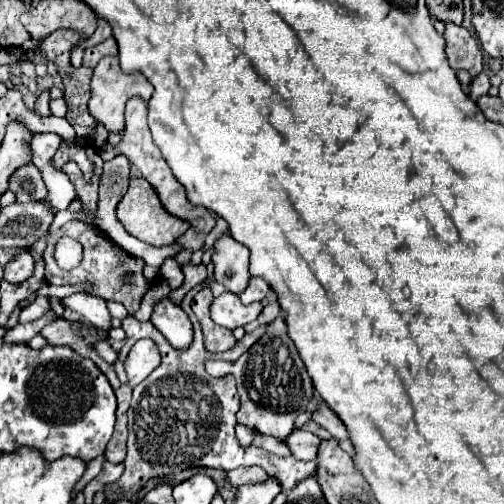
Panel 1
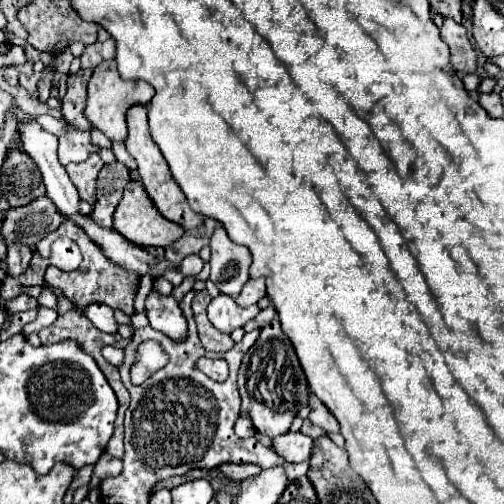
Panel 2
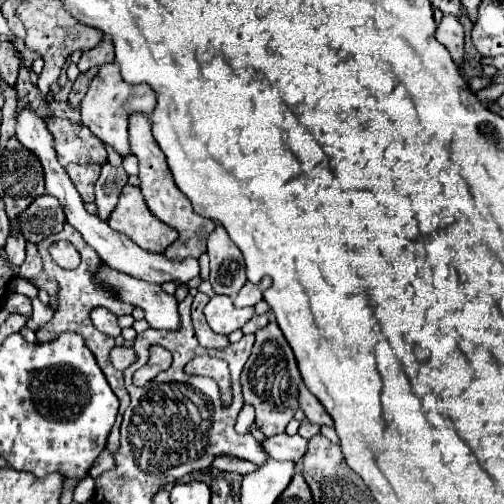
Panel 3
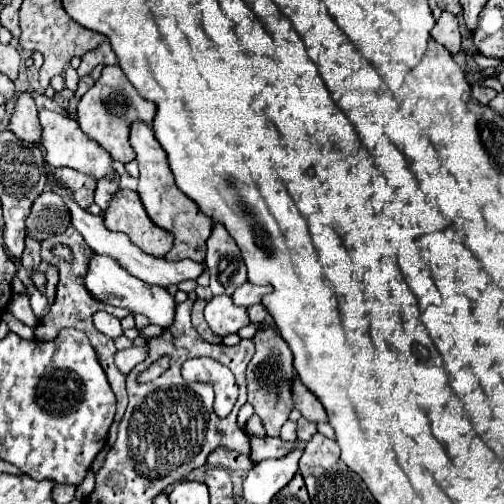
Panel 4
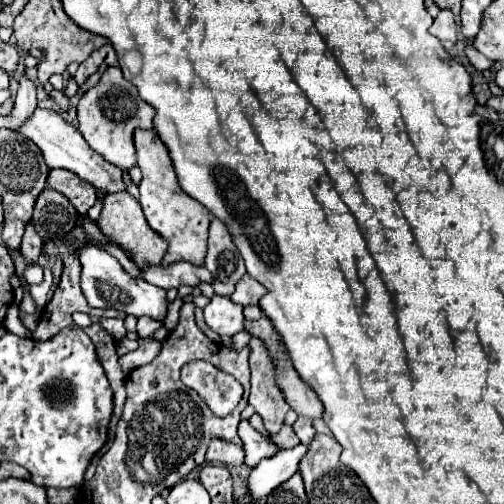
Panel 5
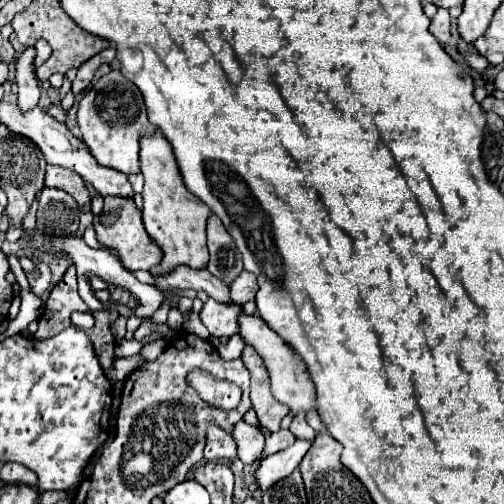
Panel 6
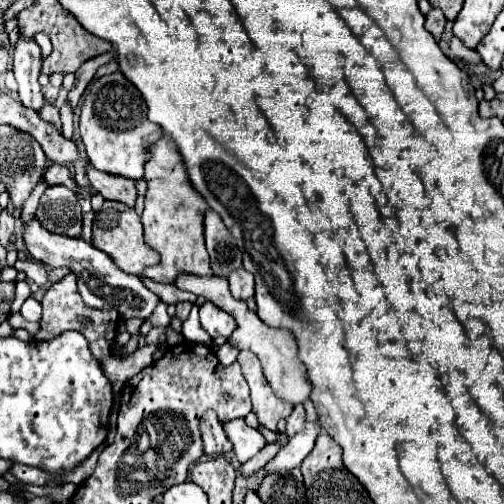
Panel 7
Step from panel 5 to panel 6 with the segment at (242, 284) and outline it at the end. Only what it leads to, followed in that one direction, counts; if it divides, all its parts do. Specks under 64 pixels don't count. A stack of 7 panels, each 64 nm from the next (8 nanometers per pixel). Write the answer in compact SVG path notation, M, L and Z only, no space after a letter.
M244 272L230 286L230 298L232 298L234 304L240 304L240 306L254 300L256 292L258 292L258 282L256 282L256 276L250 274L250 272Z

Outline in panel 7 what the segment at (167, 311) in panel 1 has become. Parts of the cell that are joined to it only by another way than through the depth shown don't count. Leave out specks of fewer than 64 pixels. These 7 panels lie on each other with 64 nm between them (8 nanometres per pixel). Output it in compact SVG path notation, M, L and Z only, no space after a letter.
M32 220L24 230L24 242L26 242L26 248L32 258L42 260L42 262L50 264L52 268L68 266L78 276L78 290L80 290L82 300L92 308L116 308L118 314L126 320L132 318L132 316L128 316L128 312L134 314L136 318L144 320L154 312L154 308L160 302L160 298L152 290L148 290L138 276L122 272L108 254L86 244L82 238L52 234L52 232L44 230L38 220Z

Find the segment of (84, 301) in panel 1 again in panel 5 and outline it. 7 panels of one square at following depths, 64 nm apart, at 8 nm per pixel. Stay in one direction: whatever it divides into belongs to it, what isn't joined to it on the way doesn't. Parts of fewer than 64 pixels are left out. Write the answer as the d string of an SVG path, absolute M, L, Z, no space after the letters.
M102 318L100 320L100 326L114 338L114 340L120 340L126 336L126 328L124 328L124 322L120 318Z

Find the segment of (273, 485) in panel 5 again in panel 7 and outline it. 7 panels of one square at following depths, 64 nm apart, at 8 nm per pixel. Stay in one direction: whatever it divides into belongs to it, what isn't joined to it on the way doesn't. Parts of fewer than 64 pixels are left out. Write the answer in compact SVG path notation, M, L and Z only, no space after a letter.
M306 422L304 432L298 432L296 436L290 438L290 442L266 464L266 474L284 474L294 470L296 466L302 464L302 460L310 454L314 448L314 440L318 436L320 428L316 424Z

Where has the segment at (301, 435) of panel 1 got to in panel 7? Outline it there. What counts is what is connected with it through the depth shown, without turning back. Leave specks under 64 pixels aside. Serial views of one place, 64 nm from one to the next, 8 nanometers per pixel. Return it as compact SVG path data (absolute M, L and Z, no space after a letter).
M242 418L224 424L224 432L228 432L228 438L234 444L234 454L242 464L248 462L262 448L262 434L250 428Z

